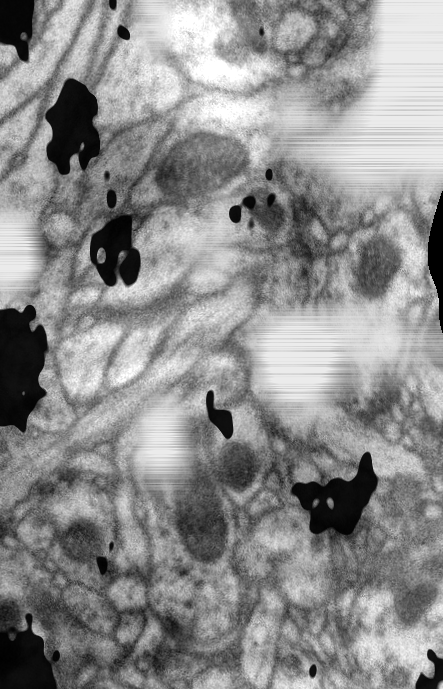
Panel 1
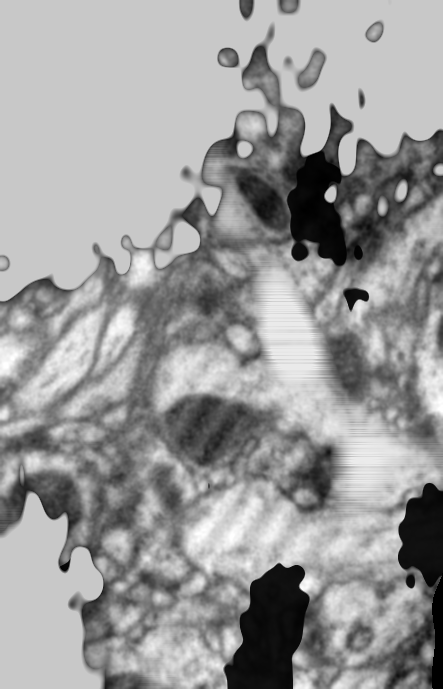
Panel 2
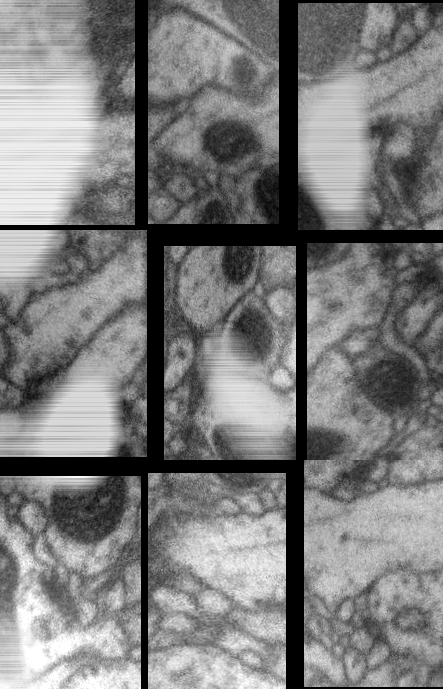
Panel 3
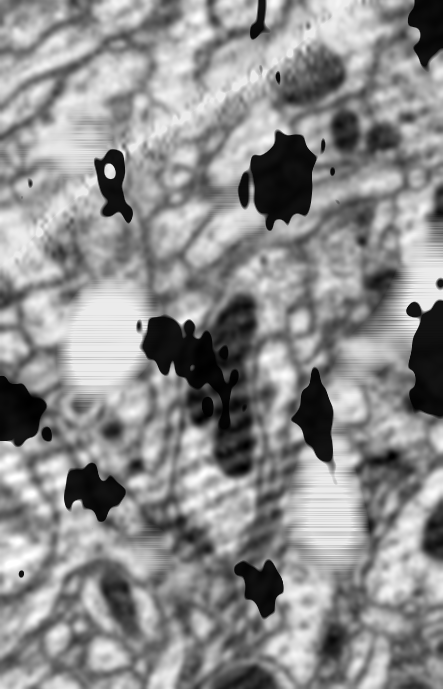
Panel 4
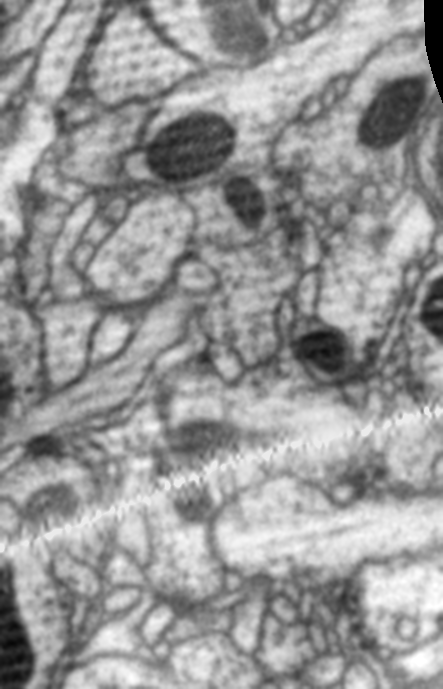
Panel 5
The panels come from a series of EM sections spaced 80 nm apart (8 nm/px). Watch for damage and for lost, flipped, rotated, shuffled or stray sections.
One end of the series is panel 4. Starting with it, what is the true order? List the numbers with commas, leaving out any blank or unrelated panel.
4, 1, 5, 2, 3

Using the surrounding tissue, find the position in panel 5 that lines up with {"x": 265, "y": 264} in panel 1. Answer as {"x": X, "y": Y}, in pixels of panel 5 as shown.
{"x": 238, "y": 256}

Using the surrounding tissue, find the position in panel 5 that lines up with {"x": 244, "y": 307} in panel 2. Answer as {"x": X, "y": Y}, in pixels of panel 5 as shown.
{"x": 221, "y": 324}

